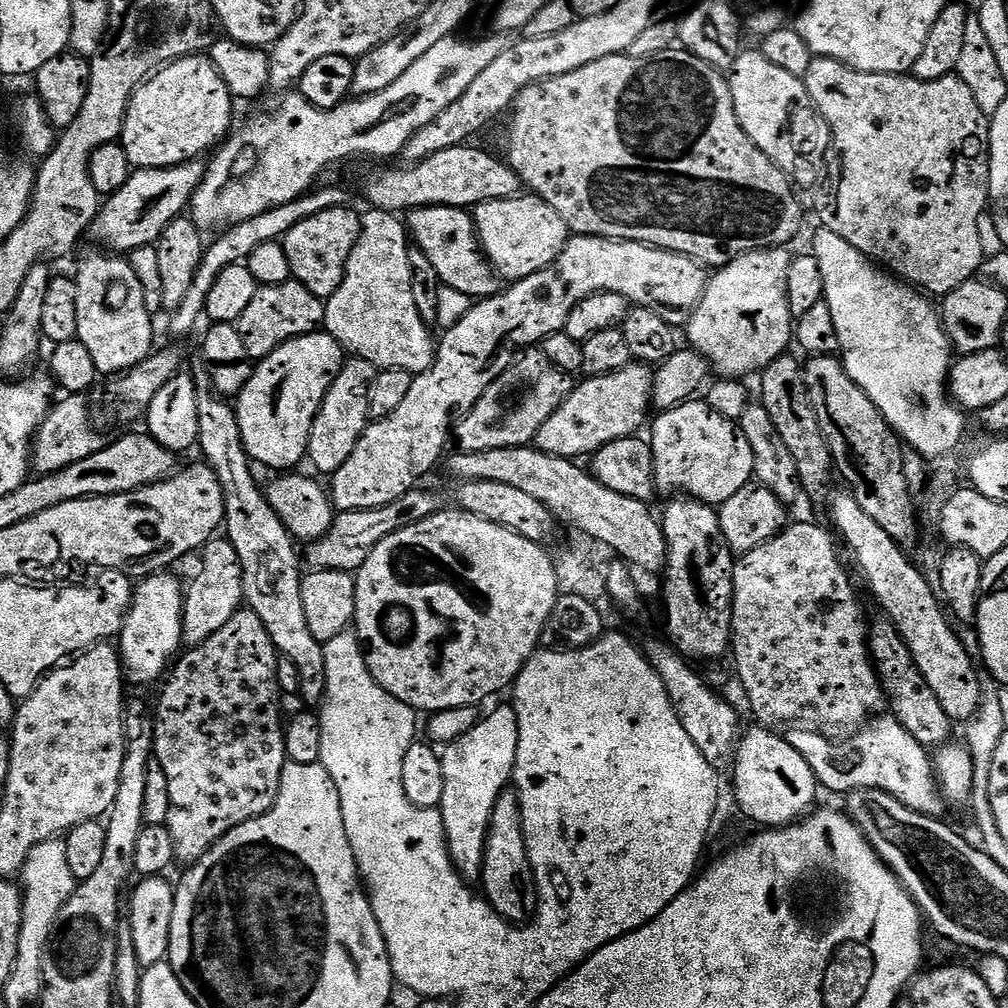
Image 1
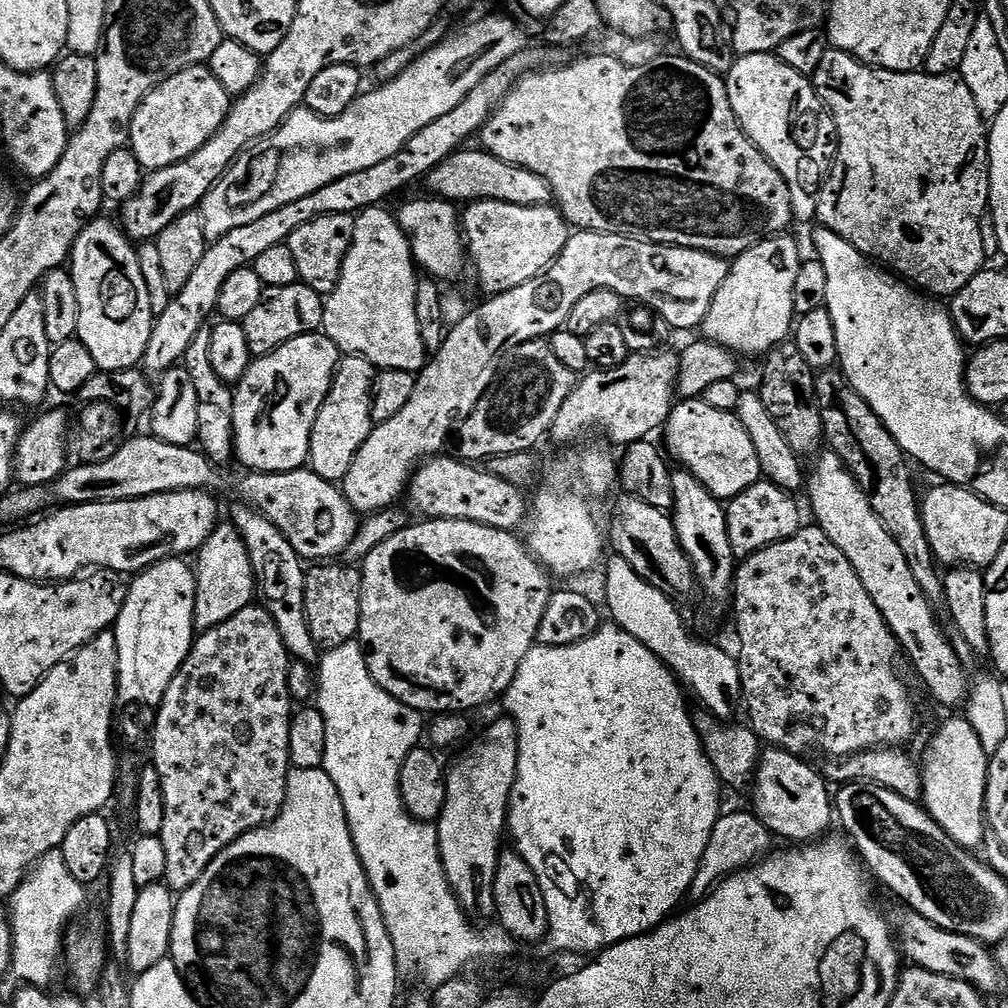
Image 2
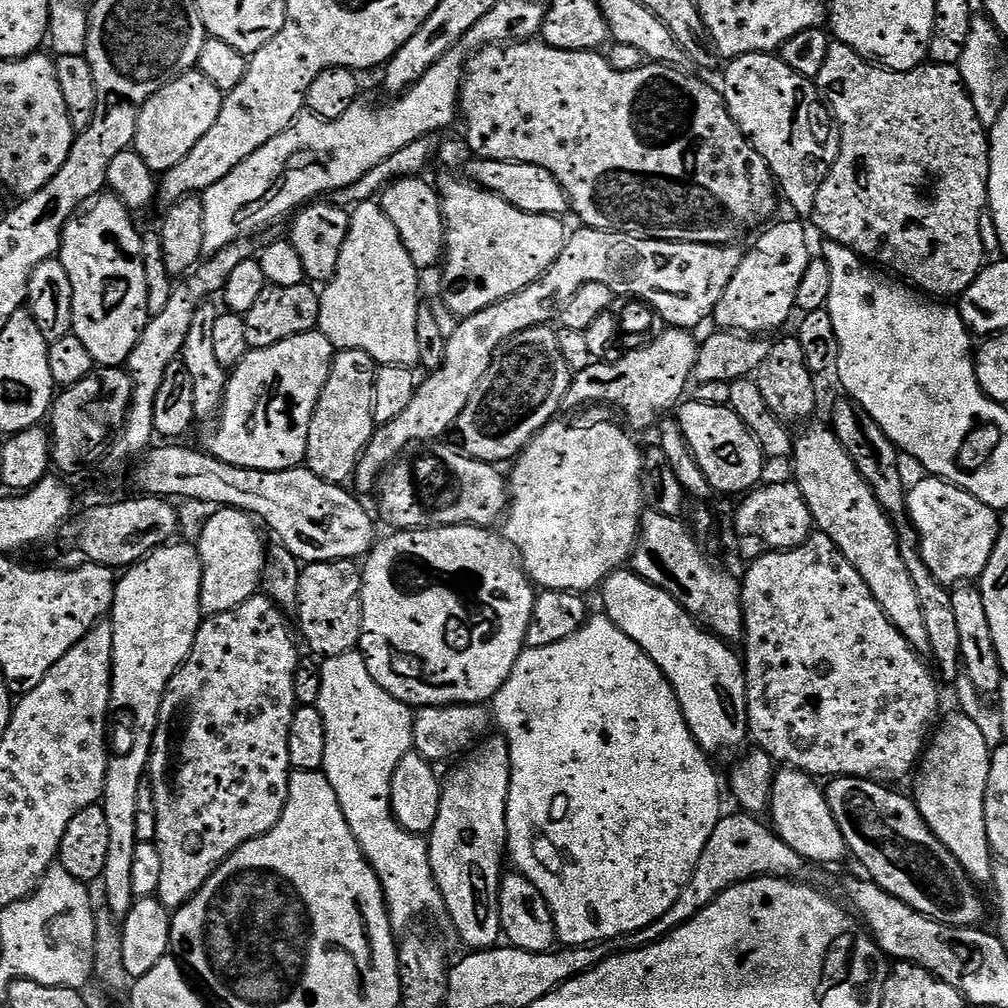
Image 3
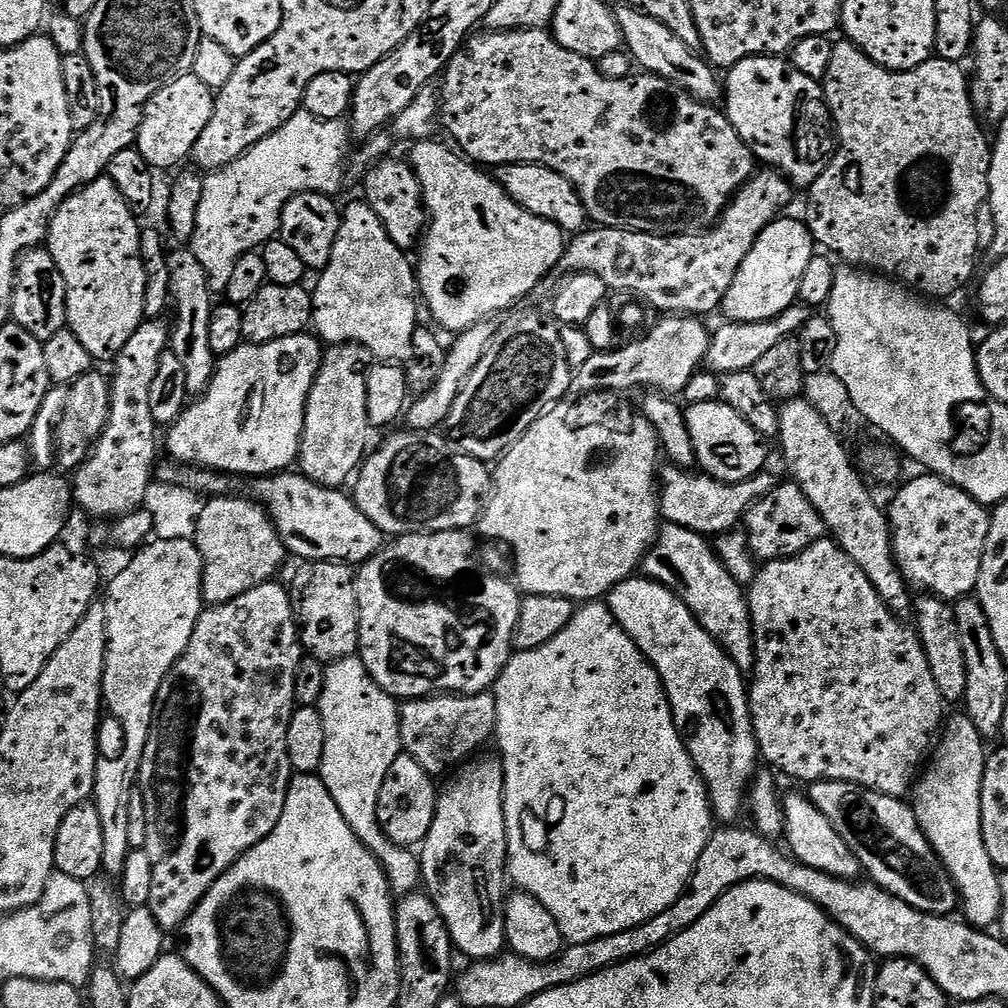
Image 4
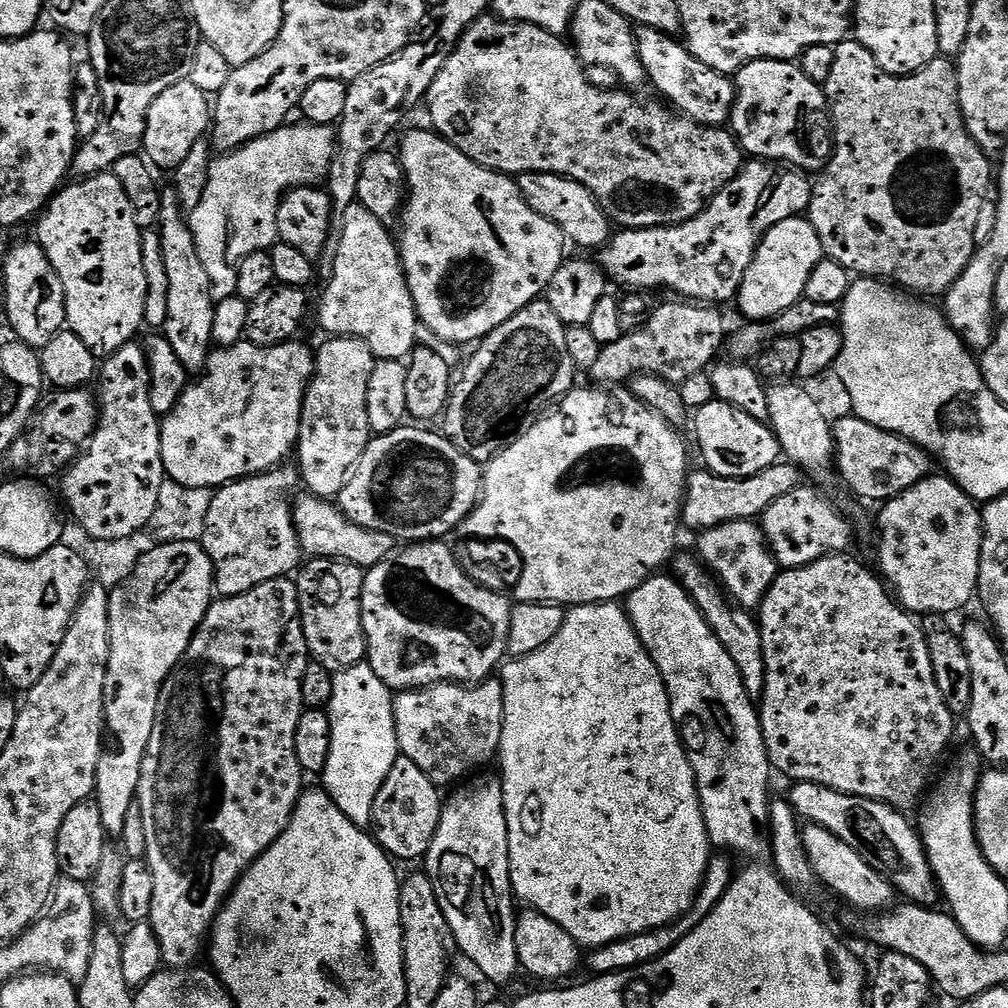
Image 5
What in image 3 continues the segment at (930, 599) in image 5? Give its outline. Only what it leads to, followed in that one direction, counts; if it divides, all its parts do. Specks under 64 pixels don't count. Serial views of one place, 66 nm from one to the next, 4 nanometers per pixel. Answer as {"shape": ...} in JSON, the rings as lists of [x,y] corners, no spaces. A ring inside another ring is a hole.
{"shape":[[[925,475],[916,485],[906,492],[906,516],[911,520],[920,540],[920,553],[934,578],[945,586],[960,586],[965,582],[979,581],[985,566],[990,562],[996,540],[1000,536],[1001,517],[997,509],[986,506],[974,494],[954,486],[949,480],[941,480],[938,476]]]}

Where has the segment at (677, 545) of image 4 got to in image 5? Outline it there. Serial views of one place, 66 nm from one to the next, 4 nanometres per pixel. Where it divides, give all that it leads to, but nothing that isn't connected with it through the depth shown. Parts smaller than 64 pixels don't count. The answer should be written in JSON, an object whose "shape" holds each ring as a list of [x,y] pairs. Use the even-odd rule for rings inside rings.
{"shape":[[[677,555],[675,575],[680,585],[690,594],[690,598],[700,608],[701,614],[706,618],[710,630],[726,646],[726,654],[734,658],[734,666],[738,666],[738,674],[742,674],[742,686],[746,686],[746,694],[752,701],[759,701],[764,693],[766,682],[766,658],[762,654],[762,634],[757,617],[749,609],[734,606],[728,599],[728,593],[720,586],[720,581],[704,567],[703,563],[695,555]]]}

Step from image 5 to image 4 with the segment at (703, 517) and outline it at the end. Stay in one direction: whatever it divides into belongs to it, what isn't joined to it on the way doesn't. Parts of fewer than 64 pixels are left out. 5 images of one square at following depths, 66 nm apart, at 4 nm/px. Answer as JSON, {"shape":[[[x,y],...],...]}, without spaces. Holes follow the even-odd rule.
{"shape":[[[668,462],[658,472],[658,492],[660,497],[660,515],[667,523],[677,524],[686,530],[694,530],[705,538],[715,538],[731,532],[743,521],[744,515],[770,490],[777,486],[777,477],[765,470],[757,476],[751,476],[749,480],[742,482],[722,482],[710,475],[699,474],[692,476],[691,471],[676,467]],[[665,467],[665,468],[664,468]]]}

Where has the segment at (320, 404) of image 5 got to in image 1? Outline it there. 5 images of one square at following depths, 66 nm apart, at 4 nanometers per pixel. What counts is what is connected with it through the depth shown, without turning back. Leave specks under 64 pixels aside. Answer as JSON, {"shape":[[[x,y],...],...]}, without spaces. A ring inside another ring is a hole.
{"shape":[[[345,359],[342,370],[334,378],[310,430],[307,459],[312,460],[318,471],[334,473],[344,465],[346,458],[350,458],[350,454],[354,454],[354,446],[358,446],[370,423],[370,386],[377,371],[376,367],[365,360]]]}

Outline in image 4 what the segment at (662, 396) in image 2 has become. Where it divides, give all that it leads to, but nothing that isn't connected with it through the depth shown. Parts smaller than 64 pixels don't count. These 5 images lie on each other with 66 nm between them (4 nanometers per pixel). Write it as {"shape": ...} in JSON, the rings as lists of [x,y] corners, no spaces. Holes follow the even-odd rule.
{"shape":[[[668,314],[660,319],[653,323],[652,329],[643,338],[636,338],[644,340],[636,340],[625,348],[616,346],[606,352],[593,352],[586,366],[575,369],[571,391],[576,394],[628,394],[631,388],[640,388],[665,394],[683,393],[686,382],[690,382],[693,374],[701,371],[707,361],[712,332],[704,325],[703,319],[687,314]]]}

